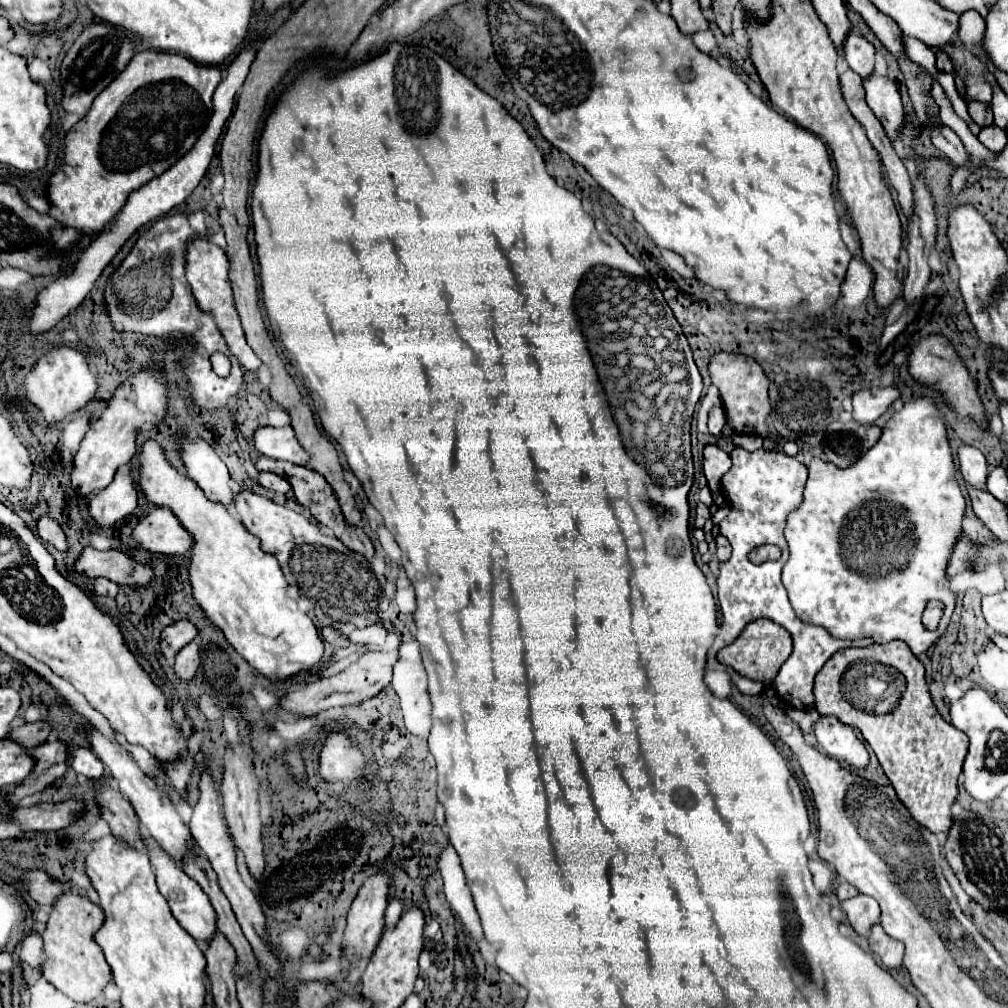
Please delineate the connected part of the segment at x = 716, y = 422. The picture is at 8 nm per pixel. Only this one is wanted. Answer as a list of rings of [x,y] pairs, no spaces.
[[[713,406],[713,408],[709,410],[709,432],[711,432],[711,434],[721,434],[725,422],[727,422],[727,420],[725,420],[723,408],[721,408],[721,406]]]

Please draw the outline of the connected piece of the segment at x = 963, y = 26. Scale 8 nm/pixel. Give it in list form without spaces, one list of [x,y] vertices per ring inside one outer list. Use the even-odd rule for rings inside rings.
[[[965,12],[959,16],[959,40],[969,52],[979,56],[981,60],[985,58],[985,54],[981,54],[981,44],[979,44],[983,34],[985,34],[985,20],[977,12],[975,14]]]

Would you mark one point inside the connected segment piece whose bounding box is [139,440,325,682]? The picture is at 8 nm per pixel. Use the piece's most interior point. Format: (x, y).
(242, 590)

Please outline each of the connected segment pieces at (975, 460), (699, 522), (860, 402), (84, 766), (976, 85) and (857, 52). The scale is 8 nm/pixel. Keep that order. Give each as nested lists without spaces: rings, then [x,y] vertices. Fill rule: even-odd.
[[[967,444],[959,446],[959,464],[961,464],[961,474],[967,482],[967,486],[985,490],[985,478],[987,478],[987,462],[985,456]]]
[[[697,504],[697,508],[695,508],[695,520],[693,520],[693,526],[695,528],[703,528],[705,526],[705,522],[711,518],[711,512],[709,512],[709,508],[705,506],[705,504]]]
[[[897,386],[891,388],[867,388],[853,394],[853,418],[857,422],[873,424],[879,416],[883,416],[895,400],[901,398]]]
[[[79,748],[73,752],[73,758],[71,758],[71,768],[77,772],[77,774],[83,774],[87,776],[89,780],[101,780],[103,776],[103,762],[89,750],[89,748]]]
[[[967,76],[965,78],[965,96],[963,96],[965,102],[977,100],[977,102],[989,104],[991,98],[993,98],[993,86],[985,78],[981,78],[981,76]]]
[[[851,32],[845,40],[845,44],[843,44],[843,54],[841,56],[847,62],[847,66],[853,72],[857,72],[861,78],[867,78],[869,74],[873,74],[875,48],[863,36],[857,36],[855,32]]]

